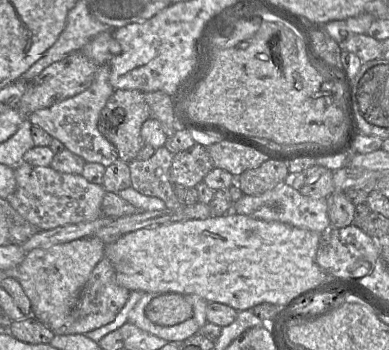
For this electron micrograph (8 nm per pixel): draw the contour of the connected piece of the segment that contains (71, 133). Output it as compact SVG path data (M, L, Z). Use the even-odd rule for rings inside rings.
M109 63L98 66L95 77L87 89L48 108L37 110L29 114L27 119L32 125L45 130L52 138L61 141L69 151L82 157L86 162L109 166L119 159L118 152L98 128L100 112L114 91L109 76Z

